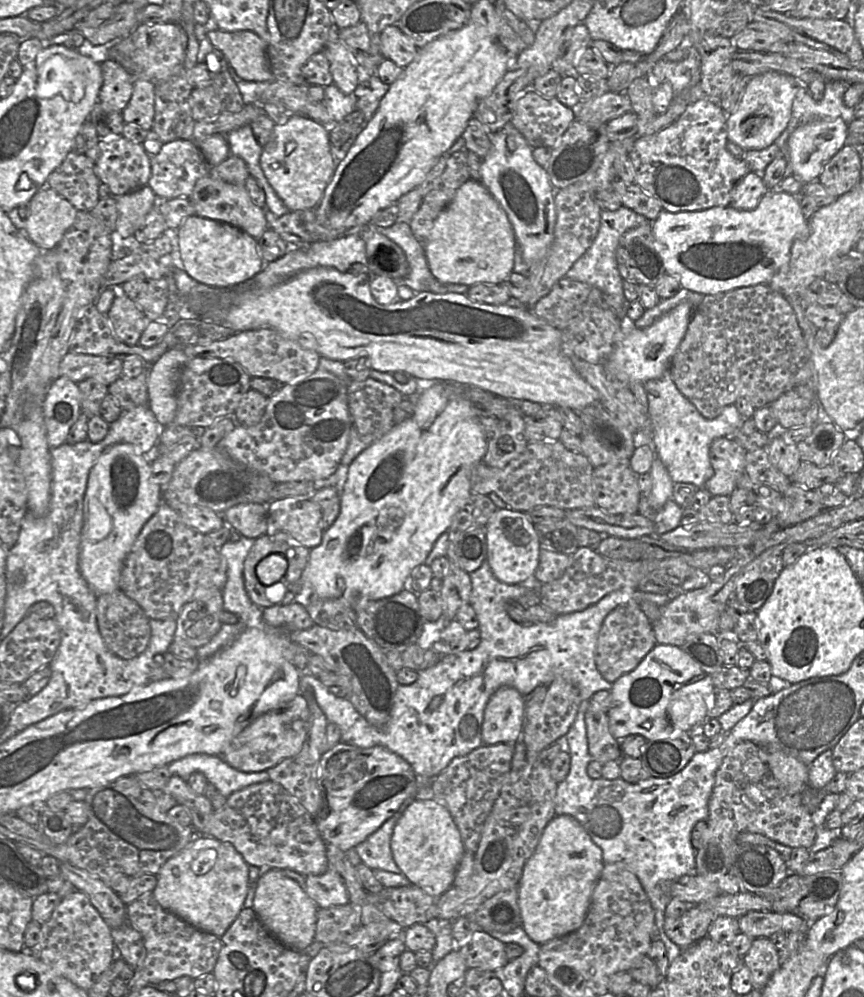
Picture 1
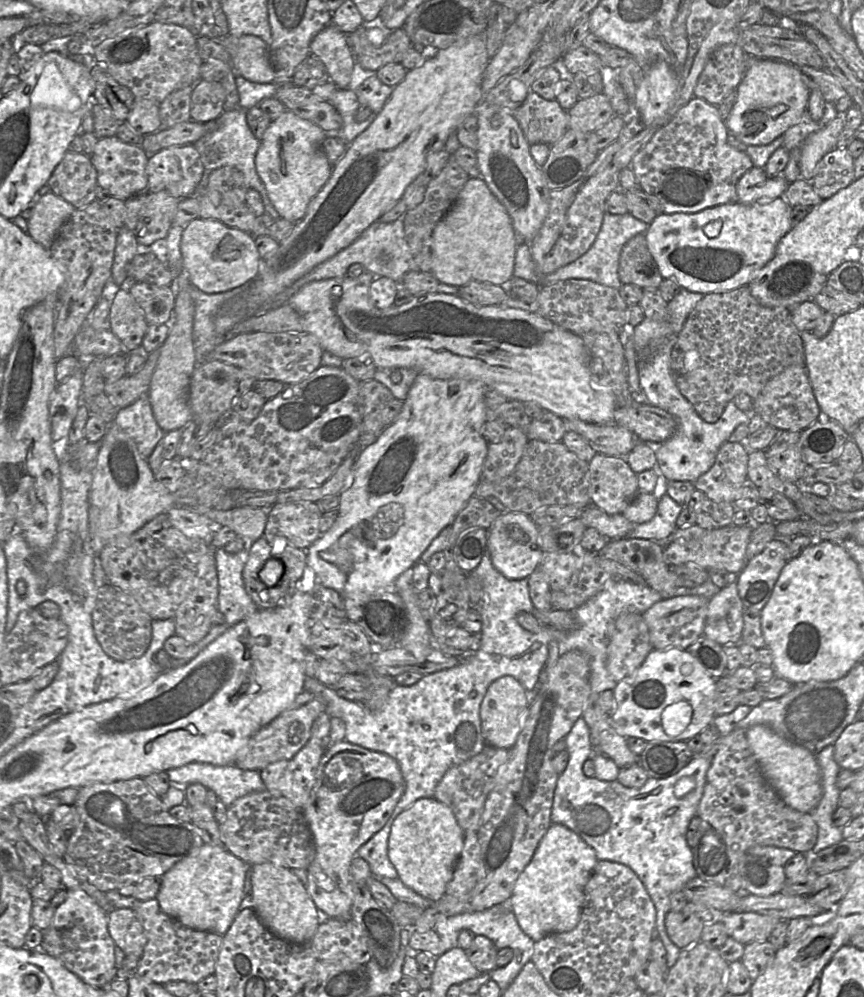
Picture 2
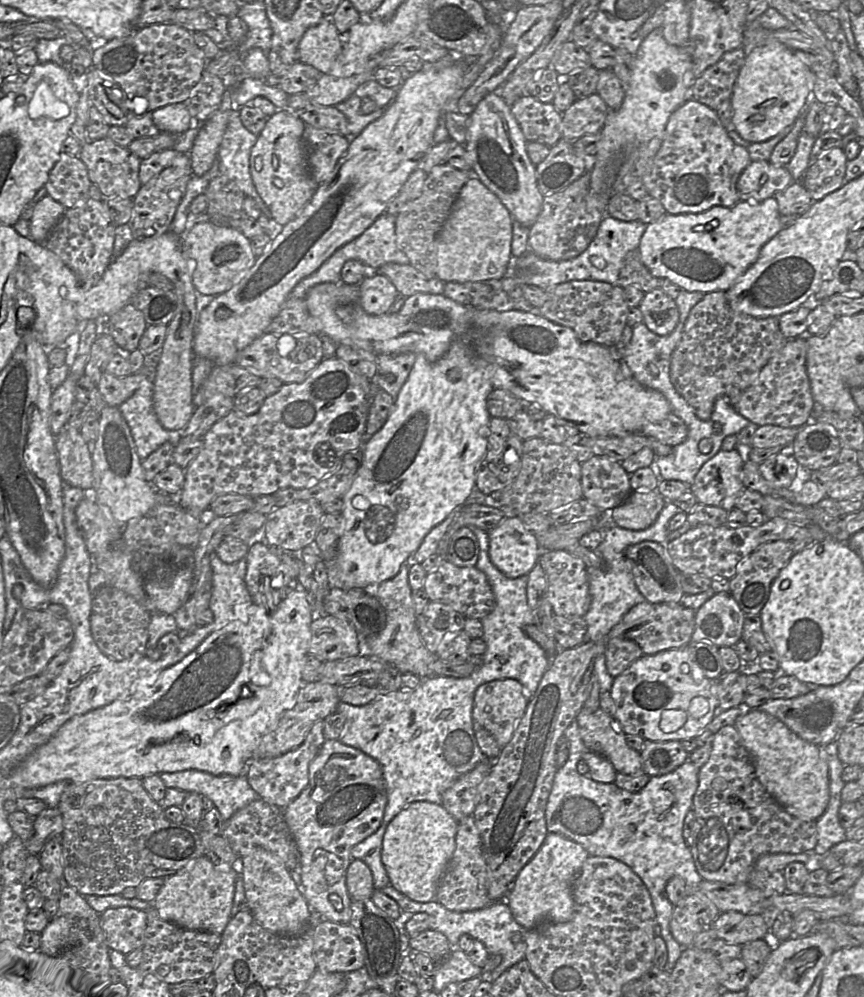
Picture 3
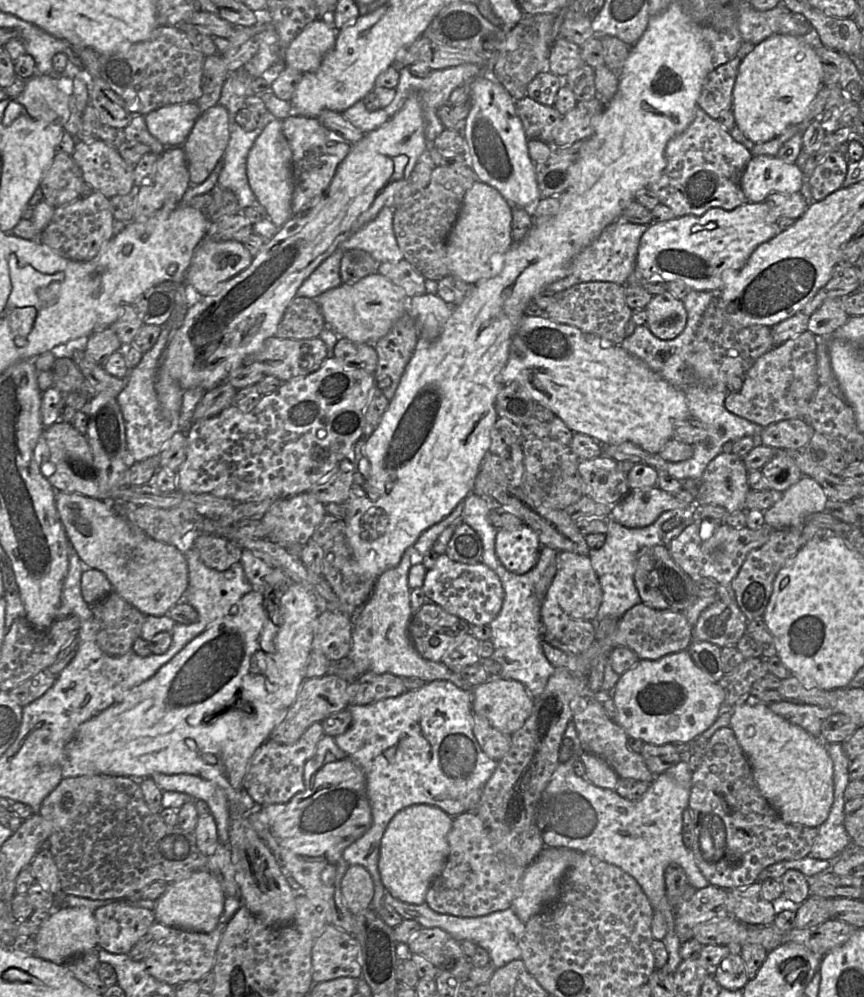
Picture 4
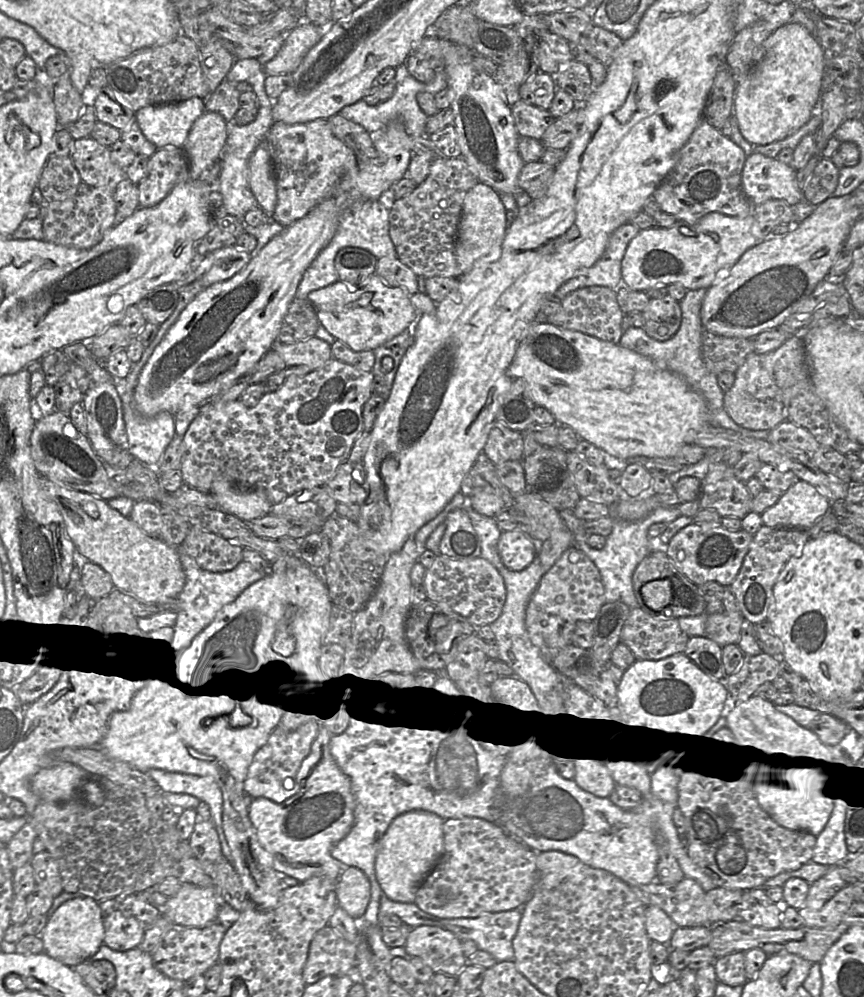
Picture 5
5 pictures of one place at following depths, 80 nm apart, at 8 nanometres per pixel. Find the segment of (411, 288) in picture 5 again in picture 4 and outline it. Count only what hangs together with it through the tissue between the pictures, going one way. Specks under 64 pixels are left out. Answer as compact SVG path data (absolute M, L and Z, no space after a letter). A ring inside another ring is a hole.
M404 259L399 262L381 262L376 273L398 286L407 298L426 293L424 277Z

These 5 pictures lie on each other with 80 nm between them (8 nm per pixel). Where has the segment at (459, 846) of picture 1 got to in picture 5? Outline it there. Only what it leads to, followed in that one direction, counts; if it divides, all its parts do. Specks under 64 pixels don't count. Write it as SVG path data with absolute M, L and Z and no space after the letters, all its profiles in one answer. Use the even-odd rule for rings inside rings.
M423 810L403 813L391 822L380 841L375 862L377 880L388 898L414 903L418 888L442 856L443 823L444 819L437 814Z

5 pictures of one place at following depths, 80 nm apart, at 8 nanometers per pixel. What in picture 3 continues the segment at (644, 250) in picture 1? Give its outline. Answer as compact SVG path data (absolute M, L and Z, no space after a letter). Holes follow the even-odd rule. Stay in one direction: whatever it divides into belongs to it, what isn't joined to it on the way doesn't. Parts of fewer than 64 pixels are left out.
M635 249L625 257L624 265L619 274L618 285L623 288L634 285L647 293L660 289L663 285L663 279L651 274L641 261L639 249Z

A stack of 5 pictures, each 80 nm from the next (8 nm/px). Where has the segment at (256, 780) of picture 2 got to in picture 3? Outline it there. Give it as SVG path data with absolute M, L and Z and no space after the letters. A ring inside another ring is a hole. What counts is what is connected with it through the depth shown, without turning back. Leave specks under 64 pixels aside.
M196 769L160 774L167 788L176 788L186 793L197 793L208 797L220 812L224 821L259 795L248 783L245 771L239 776L212 775Z

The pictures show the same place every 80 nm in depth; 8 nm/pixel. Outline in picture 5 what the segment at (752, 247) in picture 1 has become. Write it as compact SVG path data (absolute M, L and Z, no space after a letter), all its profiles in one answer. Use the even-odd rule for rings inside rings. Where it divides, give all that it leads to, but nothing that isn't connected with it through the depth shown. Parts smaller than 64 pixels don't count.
M711 212L703 216L696 224L678 221L669 228L658 226L640 230L630 241L621 263L622 285L635 291L647 291L650 288L673 283L682 284L687 290L708 289L724 275L758 241L751 233L752 214L738 218Z

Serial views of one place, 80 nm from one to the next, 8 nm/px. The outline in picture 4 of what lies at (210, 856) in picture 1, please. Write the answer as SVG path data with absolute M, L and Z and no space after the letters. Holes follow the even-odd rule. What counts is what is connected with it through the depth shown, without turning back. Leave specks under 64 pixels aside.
M199 870L189 877L168 884L163 895L156 900L156 920L166 926L209 933L216 929L224 910L226 895L217 878L207 870Z

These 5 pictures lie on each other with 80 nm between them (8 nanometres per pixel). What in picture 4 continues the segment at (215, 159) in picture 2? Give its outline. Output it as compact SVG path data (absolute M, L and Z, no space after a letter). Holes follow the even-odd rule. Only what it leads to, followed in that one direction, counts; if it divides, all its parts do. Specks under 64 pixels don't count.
M268 111L261 114L257 127L252 131L244 130L235 119L229 119L229 141L218 178L219 186L234 192L240 209L252 207L264 218L267 218L267 212L255 197L248 182L247 158L255 140L271 118Z

